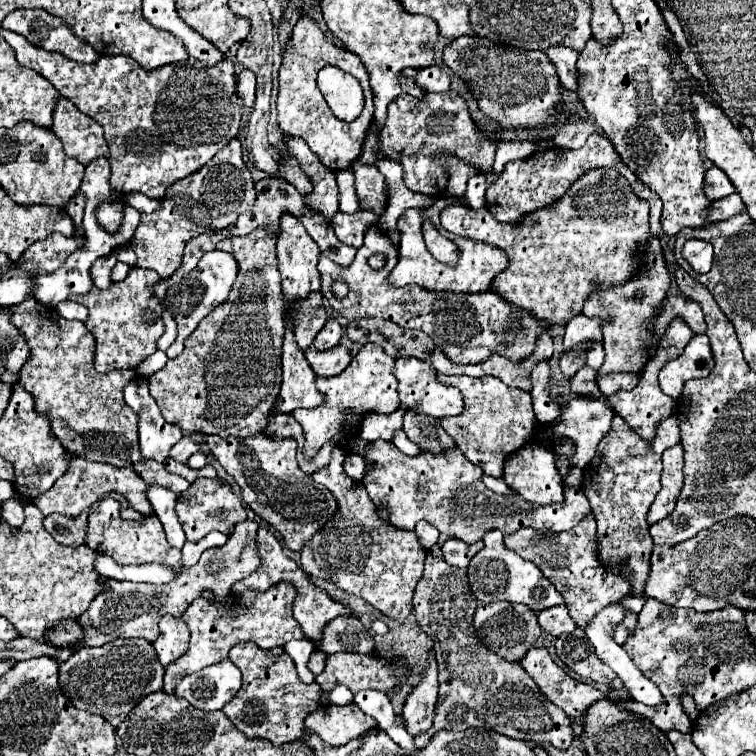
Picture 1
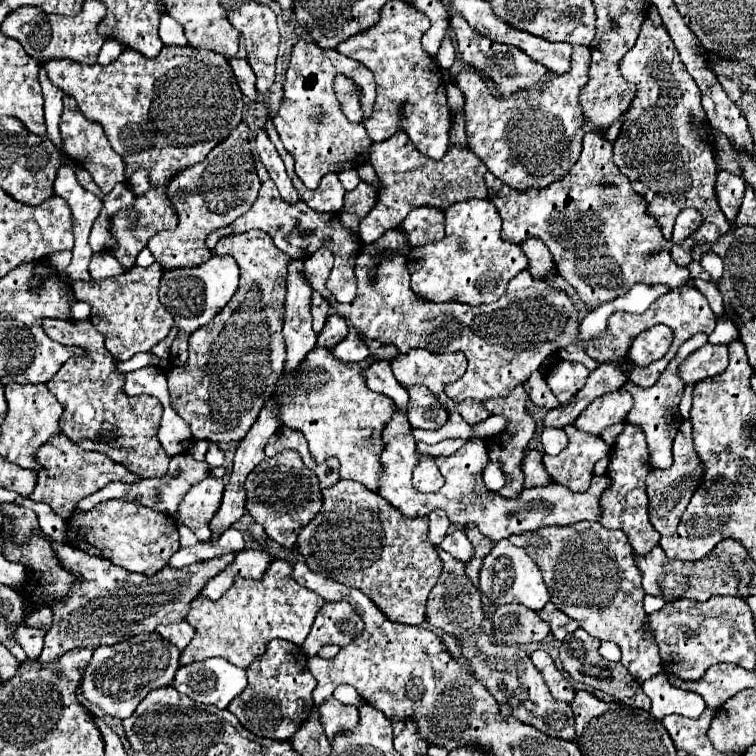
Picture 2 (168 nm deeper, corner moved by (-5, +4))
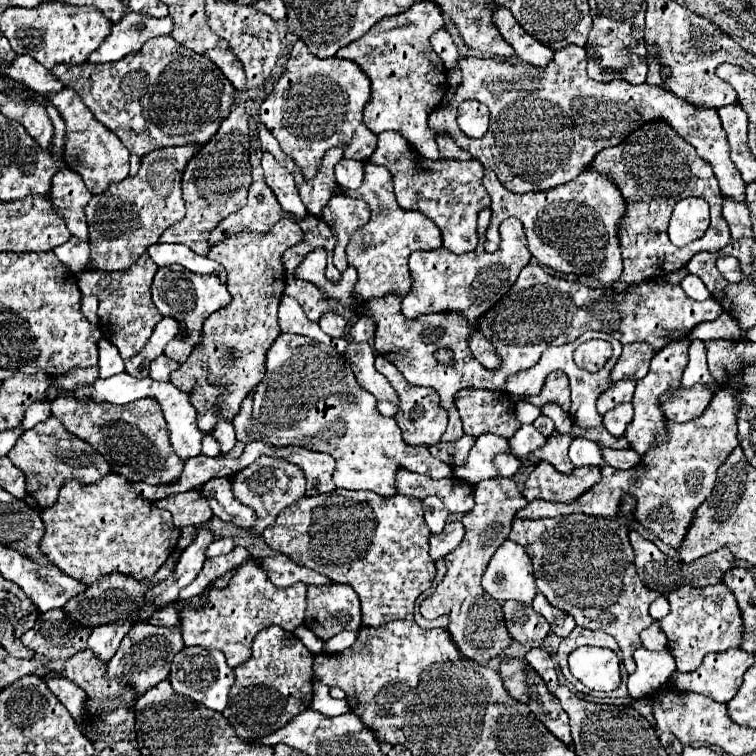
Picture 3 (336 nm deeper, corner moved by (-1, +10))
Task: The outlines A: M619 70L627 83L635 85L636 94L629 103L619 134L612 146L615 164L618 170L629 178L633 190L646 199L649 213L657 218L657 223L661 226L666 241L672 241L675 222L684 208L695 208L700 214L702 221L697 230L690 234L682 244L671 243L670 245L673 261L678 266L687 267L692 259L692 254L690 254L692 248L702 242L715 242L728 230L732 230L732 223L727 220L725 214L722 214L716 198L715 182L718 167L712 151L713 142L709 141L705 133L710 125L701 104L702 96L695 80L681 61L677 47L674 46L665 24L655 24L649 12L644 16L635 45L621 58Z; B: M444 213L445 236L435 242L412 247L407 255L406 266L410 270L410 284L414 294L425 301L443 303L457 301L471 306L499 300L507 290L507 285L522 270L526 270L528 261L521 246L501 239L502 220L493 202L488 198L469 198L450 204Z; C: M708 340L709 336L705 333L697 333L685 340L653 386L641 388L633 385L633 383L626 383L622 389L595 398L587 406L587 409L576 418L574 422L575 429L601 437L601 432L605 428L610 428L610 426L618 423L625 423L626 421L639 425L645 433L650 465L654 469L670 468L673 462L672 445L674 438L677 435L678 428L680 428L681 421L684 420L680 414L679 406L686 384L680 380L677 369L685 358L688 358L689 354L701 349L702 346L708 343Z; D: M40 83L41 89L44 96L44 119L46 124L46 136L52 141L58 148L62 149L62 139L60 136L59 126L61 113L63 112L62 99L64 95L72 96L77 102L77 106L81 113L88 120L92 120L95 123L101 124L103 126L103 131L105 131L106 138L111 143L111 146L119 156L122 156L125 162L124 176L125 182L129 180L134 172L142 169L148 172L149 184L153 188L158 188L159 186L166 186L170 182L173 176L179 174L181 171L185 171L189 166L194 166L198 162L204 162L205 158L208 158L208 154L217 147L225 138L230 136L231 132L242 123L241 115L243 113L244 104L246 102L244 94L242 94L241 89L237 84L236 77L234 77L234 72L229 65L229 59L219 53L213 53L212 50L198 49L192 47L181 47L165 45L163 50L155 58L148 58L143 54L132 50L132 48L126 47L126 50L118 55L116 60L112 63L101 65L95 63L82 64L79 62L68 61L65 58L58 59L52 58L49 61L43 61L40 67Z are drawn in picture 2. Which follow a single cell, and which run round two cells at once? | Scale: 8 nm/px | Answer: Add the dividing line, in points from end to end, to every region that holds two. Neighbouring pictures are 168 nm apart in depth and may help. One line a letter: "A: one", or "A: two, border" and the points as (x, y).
A: one
B: one
C: two, border (623, 388), (632, 398), (632, 405), (625, 416), (626, 420)
D: two, border (41, 65), (47, 77), (64, 94)

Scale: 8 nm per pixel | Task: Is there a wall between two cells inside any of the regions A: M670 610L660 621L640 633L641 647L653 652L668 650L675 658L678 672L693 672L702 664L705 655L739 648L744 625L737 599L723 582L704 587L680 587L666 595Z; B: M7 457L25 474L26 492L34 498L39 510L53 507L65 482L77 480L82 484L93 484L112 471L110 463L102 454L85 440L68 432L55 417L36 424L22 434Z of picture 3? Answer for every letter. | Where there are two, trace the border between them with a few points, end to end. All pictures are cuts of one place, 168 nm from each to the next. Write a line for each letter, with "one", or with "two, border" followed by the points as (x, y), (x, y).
A: two, border (658, 621), (661, 630), (666, 635), (668, 649)
B: one

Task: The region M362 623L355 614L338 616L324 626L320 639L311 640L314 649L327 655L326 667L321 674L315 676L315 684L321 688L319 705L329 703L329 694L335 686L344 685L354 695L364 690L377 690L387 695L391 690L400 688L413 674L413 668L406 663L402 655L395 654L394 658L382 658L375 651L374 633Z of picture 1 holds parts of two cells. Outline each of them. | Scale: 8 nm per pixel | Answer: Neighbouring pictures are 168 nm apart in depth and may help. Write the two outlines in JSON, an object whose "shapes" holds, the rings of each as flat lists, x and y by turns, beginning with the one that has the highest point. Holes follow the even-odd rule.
{"shapes":[[[355,614,333,618,322,629,321,638,311,640,314,649,326,655,330,652,372,654,375,635,362,623]],[[377,651,372,654,330,652,323,672,315,676,315,684,320,685,321,688,319,705,329,703,329,694,335,686,344,685,354,695,364,690,377,690,387,695,391,690,400,688,411,674,413,674,413,668,399,654,395,654,394,658,382,658]]]}

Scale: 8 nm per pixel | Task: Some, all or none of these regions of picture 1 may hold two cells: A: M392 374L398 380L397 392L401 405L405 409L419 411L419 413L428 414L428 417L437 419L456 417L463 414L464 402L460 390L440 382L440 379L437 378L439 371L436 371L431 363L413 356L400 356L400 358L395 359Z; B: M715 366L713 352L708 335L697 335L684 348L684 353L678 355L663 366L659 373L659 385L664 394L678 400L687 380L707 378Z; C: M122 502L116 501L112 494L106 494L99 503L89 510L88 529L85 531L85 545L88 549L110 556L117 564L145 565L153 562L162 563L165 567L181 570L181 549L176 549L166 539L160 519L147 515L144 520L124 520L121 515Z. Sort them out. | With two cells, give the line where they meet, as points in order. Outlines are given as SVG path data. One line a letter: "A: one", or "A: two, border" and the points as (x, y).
A: one
B: one
C: one

